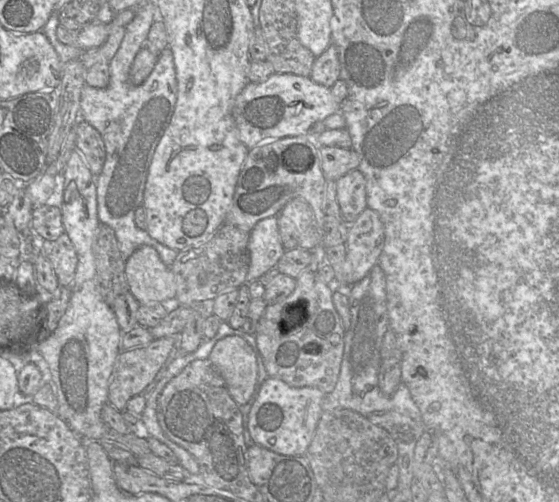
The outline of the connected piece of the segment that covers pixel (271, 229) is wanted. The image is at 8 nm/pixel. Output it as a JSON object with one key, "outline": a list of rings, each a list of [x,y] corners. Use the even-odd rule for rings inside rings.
{"outline":[[[277,216],[259,221],[249,232],[250,266],[247,283],[256,281],[275,268],[285,250],[279,234]]]}

